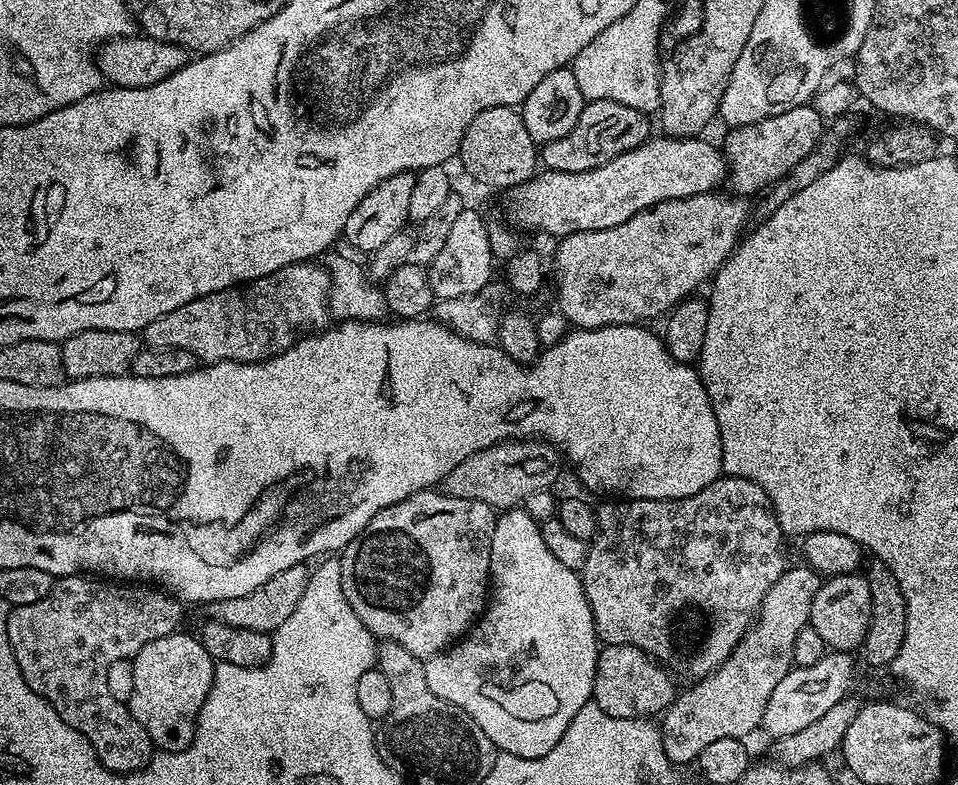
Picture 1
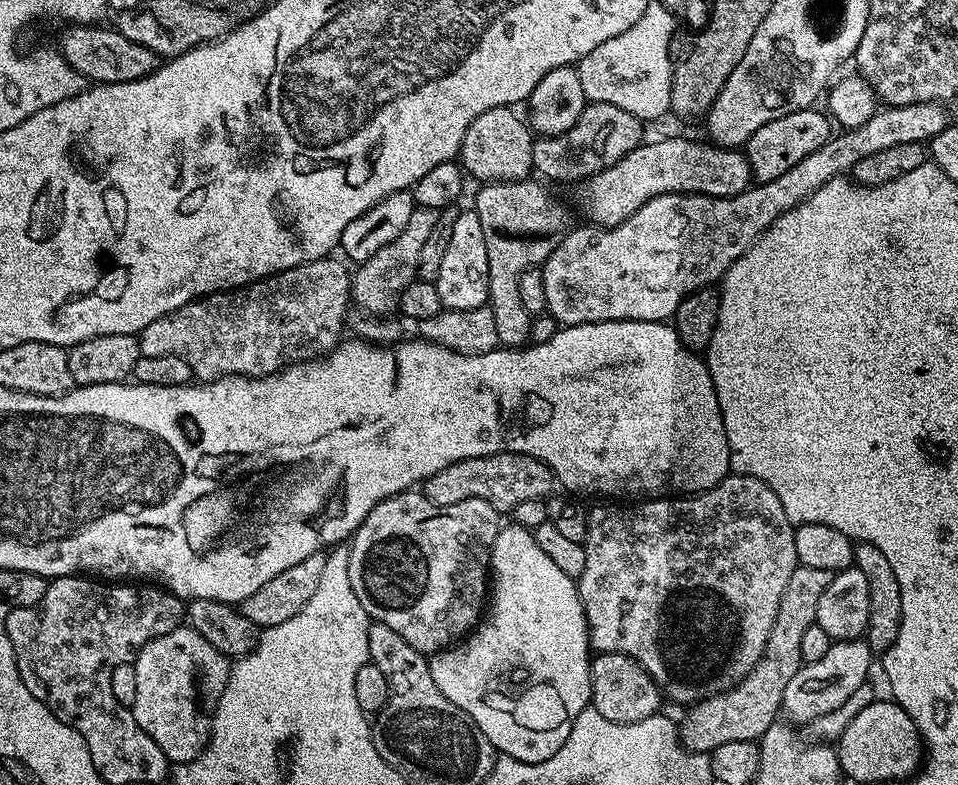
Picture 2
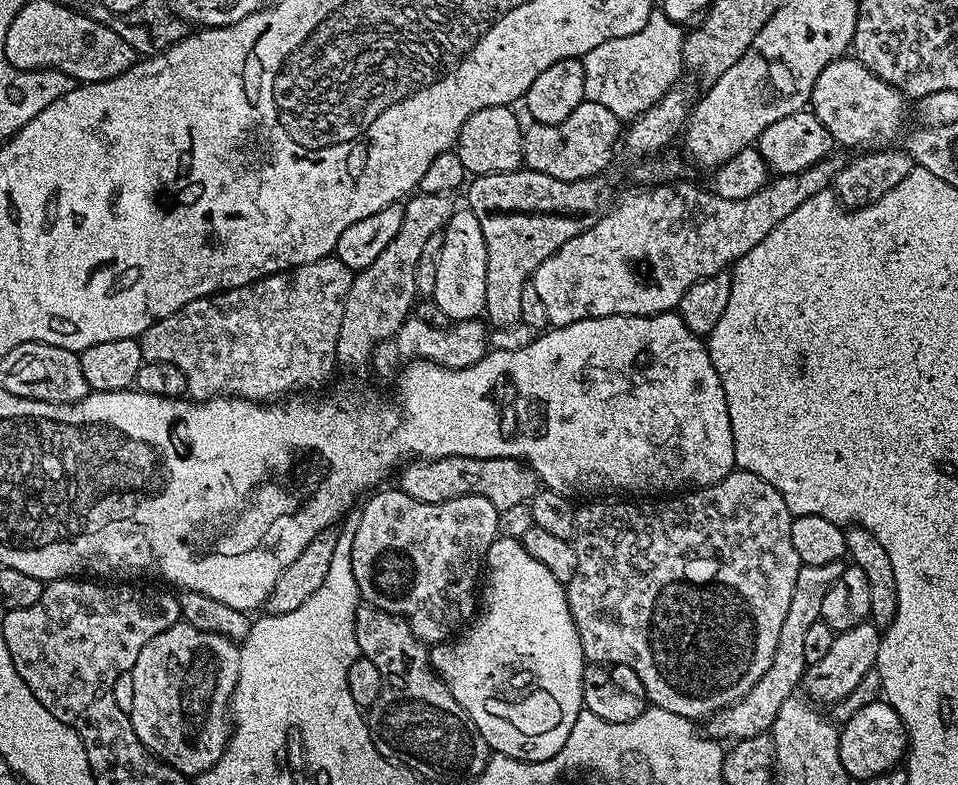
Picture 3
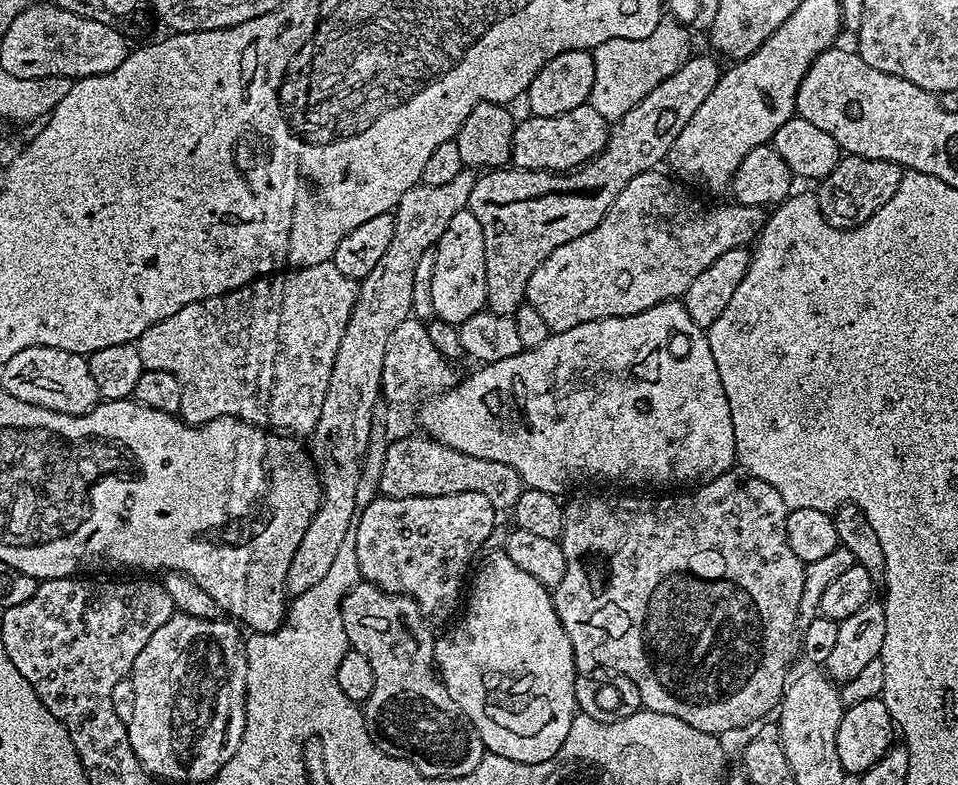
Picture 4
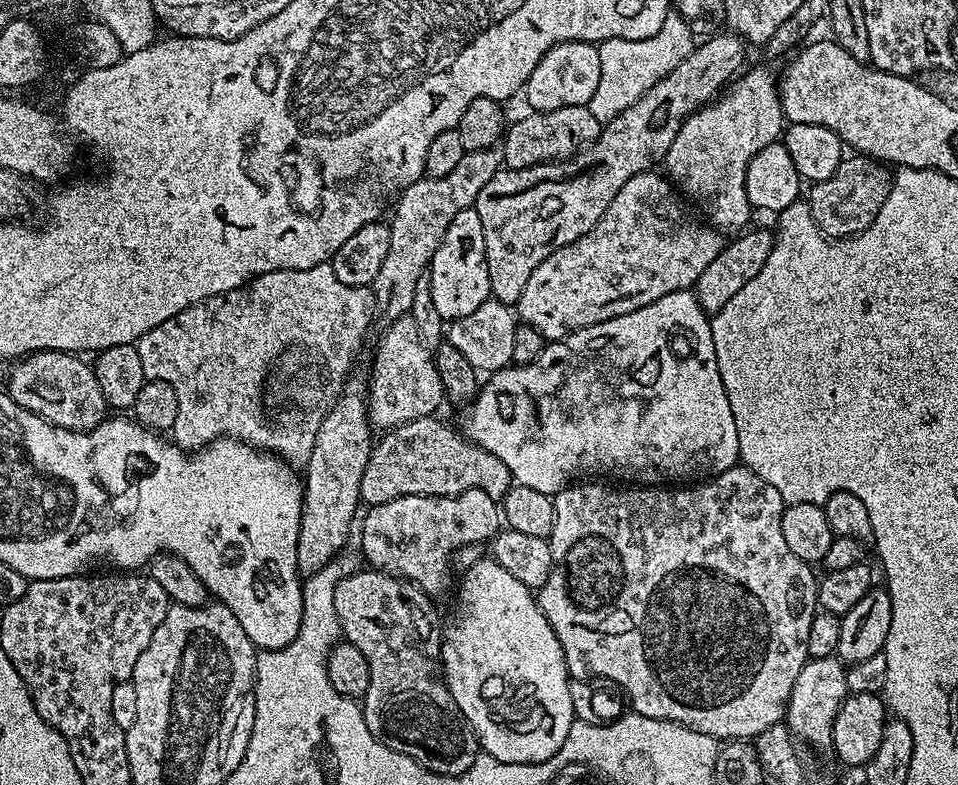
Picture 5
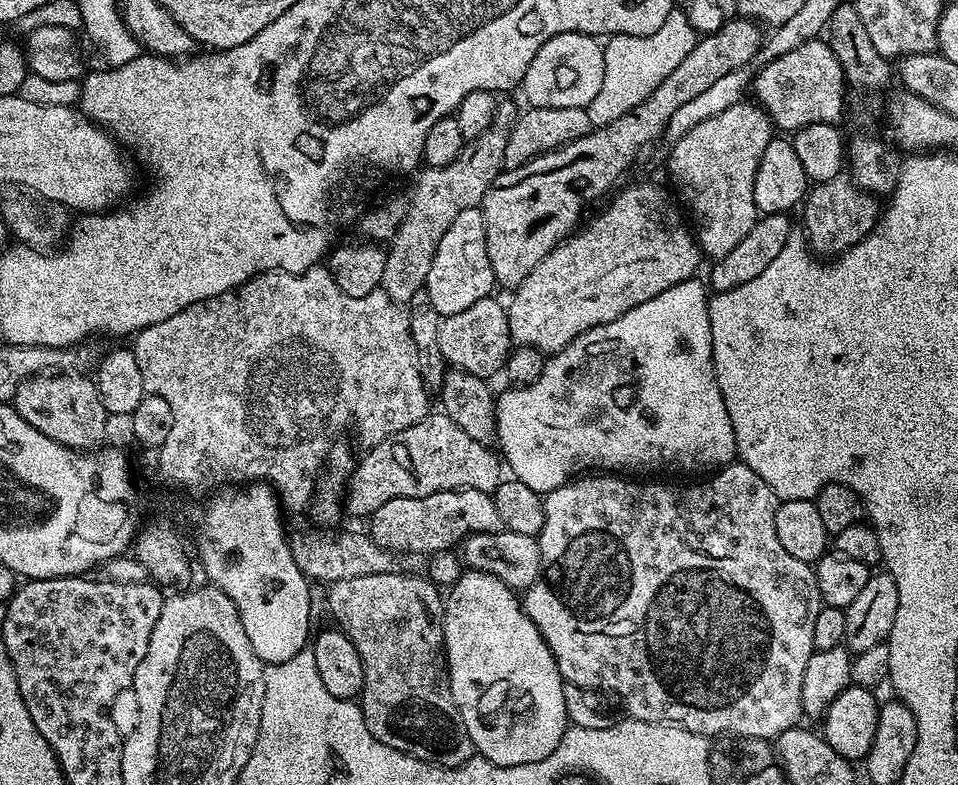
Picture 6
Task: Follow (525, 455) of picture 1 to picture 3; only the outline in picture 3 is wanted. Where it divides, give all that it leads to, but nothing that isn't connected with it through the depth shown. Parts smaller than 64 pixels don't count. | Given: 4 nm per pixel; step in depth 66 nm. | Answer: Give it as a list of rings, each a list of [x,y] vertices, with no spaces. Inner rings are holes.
[[[447,456],[437,460],[413,459],[399,469],[398,487],[418,502],[441,504],[463,496],[481,496],[495,508],[504,509],[519,504],[528,504],[541,491],[536,472],[520,460],[510,458],[466,458]]]

